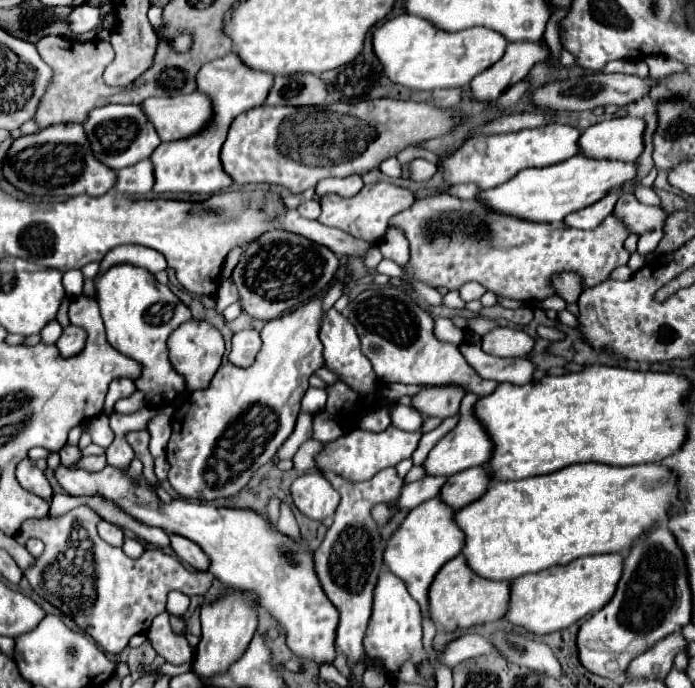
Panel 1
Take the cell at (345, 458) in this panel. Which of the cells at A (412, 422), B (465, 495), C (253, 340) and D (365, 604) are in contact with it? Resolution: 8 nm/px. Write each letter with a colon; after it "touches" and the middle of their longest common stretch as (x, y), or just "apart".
A: touches (404, 430)
B: apart
C: apart
D: touches (353, 480)

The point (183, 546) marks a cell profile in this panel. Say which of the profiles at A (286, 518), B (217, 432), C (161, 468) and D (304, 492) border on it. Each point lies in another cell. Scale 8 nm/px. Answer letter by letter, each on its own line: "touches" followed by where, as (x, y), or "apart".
A: apart
B: apart
C: apart
D: apart

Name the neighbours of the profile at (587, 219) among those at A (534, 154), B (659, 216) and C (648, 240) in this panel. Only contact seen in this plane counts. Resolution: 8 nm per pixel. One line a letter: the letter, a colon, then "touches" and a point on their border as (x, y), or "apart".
A: apart
B: touches (616, 203)
C: apart

